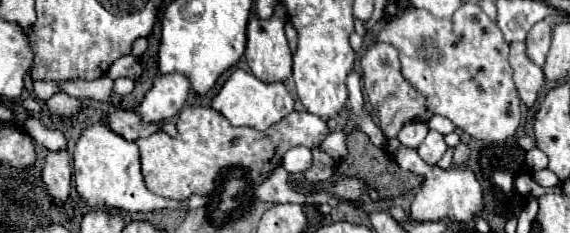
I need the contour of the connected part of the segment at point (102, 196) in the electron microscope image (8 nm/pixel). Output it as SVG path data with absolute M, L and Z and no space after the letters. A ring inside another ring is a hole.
M98 122L86 128L74 148L74 186L82 200L92 208L120 208L128 212L148 212L162 208L200 208L212 202L212 196L190 196L184 202L166 200L152 194L142 178L140 150L136 142L118 136L108 124Z

